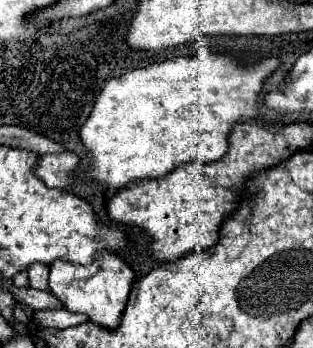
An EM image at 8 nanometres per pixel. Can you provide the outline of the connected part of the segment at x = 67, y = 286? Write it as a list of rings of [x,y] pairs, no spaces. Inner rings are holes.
[[[104,252],[100,260],[82,266],[72,262],[56,260],[50,264],[50,288],[54,296],[64,304],[70,312],[80,312],[90,318],[90,322],[104,326],[108,330],[116,330],[122,318],[122,312],[128,302],[128,294],[134,282],[134,270],[116,254]]]

